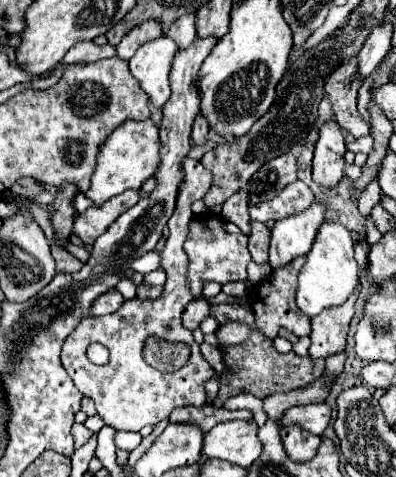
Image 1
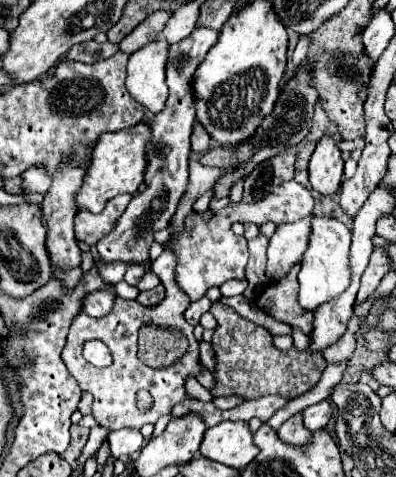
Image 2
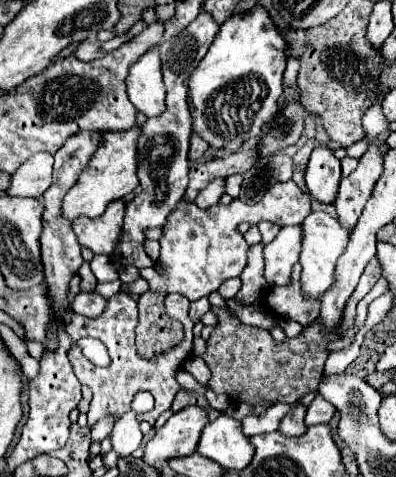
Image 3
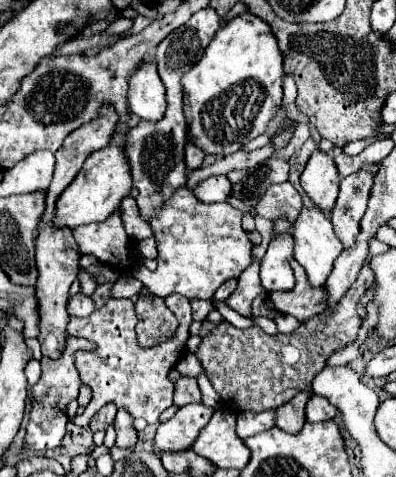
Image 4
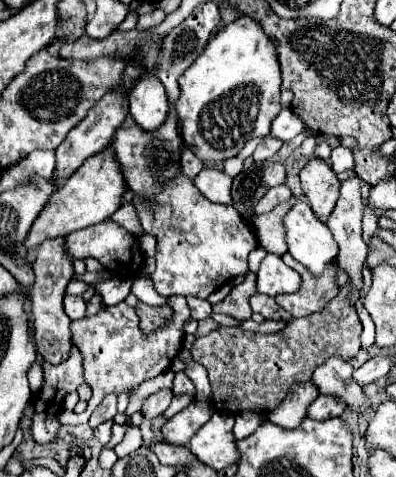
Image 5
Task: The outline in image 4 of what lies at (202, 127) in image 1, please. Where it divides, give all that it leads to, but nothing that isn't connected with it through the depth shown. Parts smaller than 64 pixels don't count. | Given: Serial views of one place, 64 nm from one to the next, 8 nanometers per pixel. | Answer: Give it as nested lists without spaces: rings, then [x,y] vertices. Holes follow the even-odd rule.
[[[188,140],[188,144],[186,144],[186,166],[188,166],[188,170],[200,168],[204,156],[206,156],[204,150],[200,146],[196,146],[194,140]]]

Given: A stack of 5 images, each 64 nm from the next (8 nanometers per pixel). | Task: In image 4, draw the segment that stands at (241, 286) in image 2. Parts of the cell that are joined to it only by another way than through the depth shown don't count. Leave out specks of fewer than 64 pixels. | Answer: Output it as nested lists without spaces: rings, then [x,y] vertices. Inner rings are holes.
[[[228,280],[228,282],[224,282],[224,284],[216,290],[216,294],[214,294],[212,300],[226,300],[226,298],[236,290],[236,286],[238,286],[238,280]]]

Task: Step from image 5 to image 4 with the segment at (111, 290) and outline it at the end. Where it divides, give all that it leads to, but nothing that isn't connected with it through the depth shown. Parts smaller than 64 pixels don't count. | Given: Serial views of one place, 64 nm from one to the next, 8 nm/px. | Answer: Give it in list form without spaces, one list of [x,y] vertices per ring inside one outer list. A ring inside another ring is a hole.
[[[128,276],[128,278],[118,278],[118,282],[116,282],[114,288],[112,288],[112,296],[116,296],[116,298],[132,298],[132,296],[136,296],[142,288],[144,288],[144,284],[142,284],[140,280],[132,278],[132,276]]]

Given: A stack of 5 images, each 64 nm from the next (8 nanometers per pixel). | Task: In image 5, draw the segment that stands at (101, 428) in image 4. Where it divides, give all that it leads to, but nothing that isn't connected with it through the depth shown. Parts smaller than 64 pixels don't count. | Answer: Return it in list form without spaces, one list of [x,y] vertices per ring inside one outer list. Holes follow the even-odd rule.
[[[106,396],[102,400],[102,404],[94,410],[94,414],[90,416],[90,428],[96,428],[98,424],[106,422],[106,420],[112,420],[116,416],[116,396]]]

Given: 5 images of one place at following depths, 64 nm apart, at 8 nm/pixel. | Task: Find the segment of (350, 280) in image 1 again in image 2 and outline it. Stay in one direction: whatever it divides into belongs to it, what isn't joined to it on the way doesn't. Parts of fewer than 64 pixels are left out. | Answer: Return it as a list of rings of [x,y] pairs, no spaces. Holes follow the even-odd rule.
[[[314,216],[310,244],[302,256],[302,270],[298,274],[298,282],[300,282],[298,302],[302,308],[314,312],[316,308],[320,308],[320,304],[346,292],[352,272],[348,266],[348,252],[350,252],[350,230],[338,220]]]

